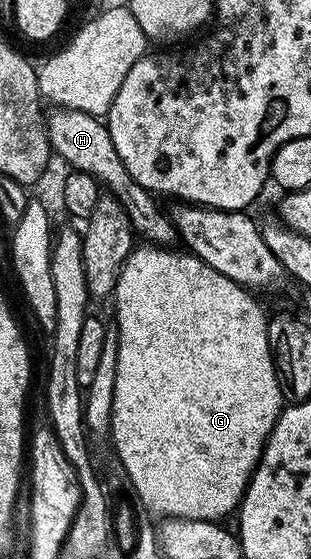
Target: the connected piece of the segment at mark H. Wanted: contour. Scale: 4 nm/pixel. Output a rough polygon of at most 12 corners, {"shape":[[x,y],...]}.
{"shape":[[47,113],[48,145],[120,200],[132,231],[172,246],[176,228],[126,170],[107,123]]}

